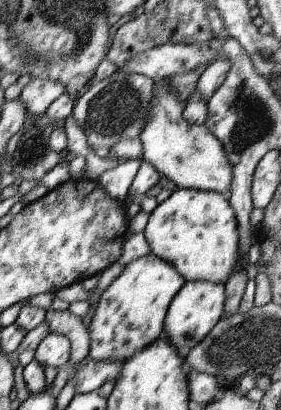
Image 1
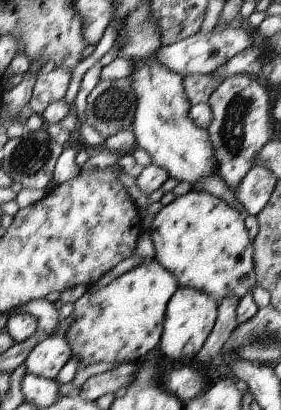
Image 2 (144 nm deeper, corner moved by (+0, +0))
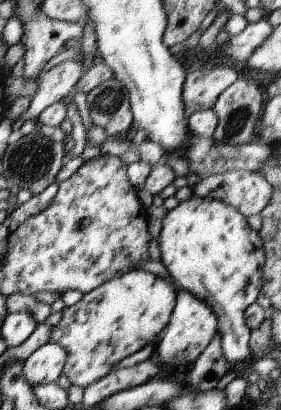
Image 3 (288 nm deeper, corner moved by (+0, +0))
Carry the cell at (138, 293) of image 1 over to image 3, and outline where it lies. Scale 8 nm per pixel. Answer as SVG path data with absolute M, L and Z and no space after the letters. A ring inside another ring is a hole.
M133 270L83 294L77 304L63 308L61 320L49 332L49 344L65 348L67 360L63 374L69 378L71 386L85 390L113 372L113 366L119 360L149 344L161 330L165 330L175 300L177 292L163 278Z

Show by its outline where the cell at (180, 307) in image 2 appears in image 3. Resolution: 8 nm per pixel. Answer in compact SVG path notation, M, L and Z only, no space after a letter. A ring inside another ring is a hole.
M181 290L181 292L177 292L177 300L173 306L171 318L169 318L165 330L159 334L161 340L155 344L155 358L163 364L171 364L173 368L193 364L199 358L199 354L203 354L203 350L211 344L211 340L217 332L219 332L217 330L217 316L211 310L211 306L207 306L197 296Z

